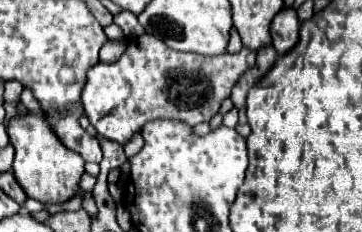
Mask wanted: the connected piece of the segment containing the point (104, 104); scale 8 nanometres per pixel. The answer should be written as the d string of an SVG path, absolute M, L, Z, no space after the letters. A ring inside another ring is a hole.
M145 33L143 37L127 41L127 51L119 61L99 61L87 71L87 83L81 91L83 111L101 137L121 145L155 117L181 119L195 127L201 121L209 121L219 111L221 101L231 95L231 85L235 85L251 65L255 65L255 51L247 47L233 55L203 57L175 51L157 37ZM173 71L179 71L179 77L171 77ZM171 87L177 93L175 99L171 99Z

